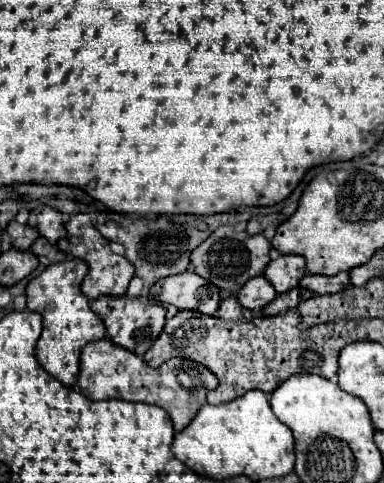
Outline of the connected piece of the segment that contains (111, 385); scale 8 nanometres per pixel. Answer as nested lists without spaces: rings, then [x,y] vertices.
[[[110,339],[92,341],[82,349],[82,363],[80,363],[80,377],[78,377],[80,391],[90,401],[104,401],[104,399],[122,399],[130,403],[150,403],[162,407],[174,423],[176,431],[182,431],[198,413],[198,409],[206,403],[206,391],[218,387],[218,379],[212,371],[202,367],[190,359],[168,359],[158,369],[146,365],[138,355],[126,351],[124,347],[112,345]]]

